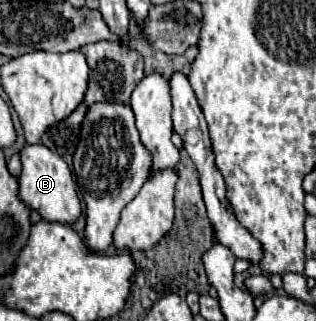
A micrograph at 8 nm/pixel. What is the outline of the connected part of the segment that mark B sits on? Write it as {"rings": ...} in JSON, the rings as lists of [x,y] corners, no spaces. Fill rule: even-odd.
{"rings":[[[28,144],[22,148],[20,198],[48,222],[72,224],[82,214],[82,204],[68,164],[62,160],[62,156],[50,152],[44,144]]]}

